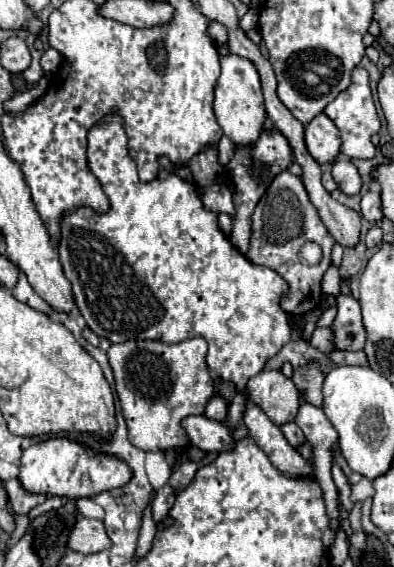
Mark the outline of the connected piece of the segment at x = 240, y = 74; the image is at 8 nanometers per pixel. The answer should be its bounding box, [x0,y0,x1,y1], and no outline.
[215,53,267,145]

